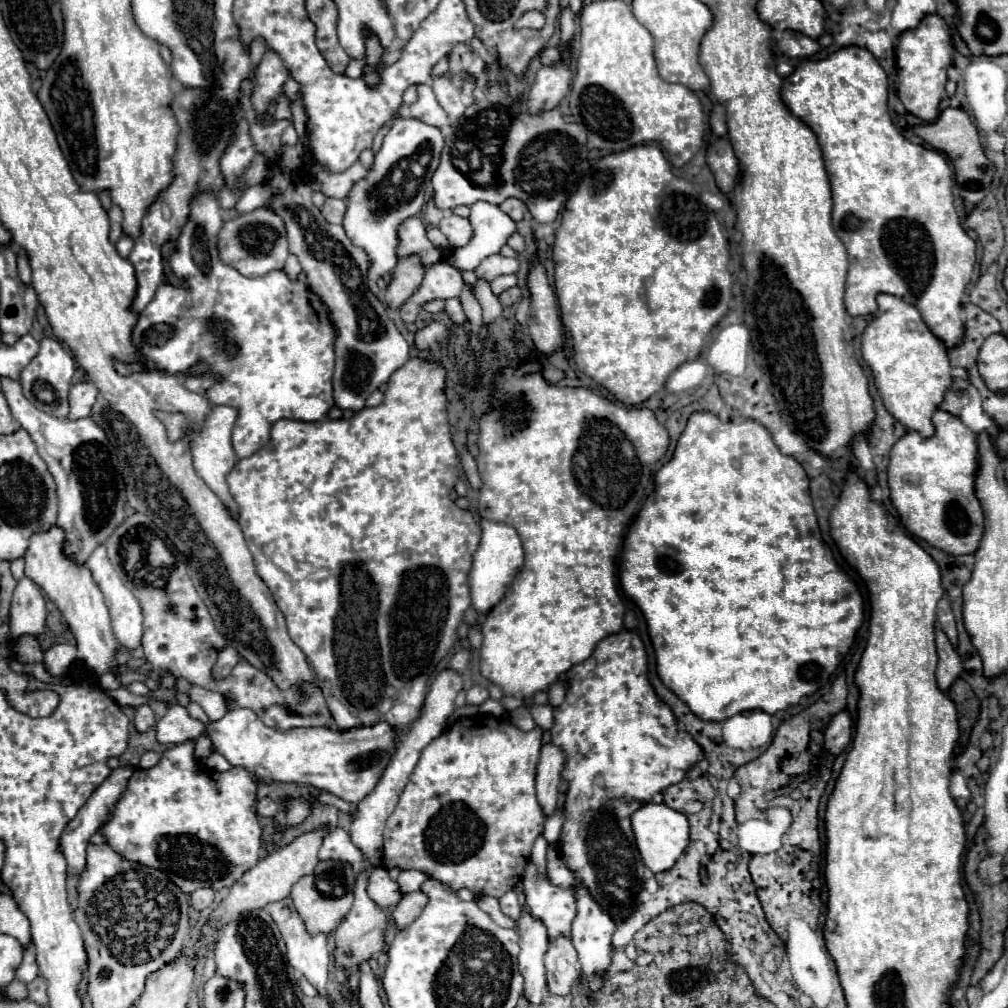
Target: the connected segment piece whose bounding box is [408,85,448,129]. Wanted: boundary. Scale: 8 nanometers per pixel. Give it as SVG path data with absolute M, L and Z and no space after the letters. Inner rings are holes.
M418 85L418 101L408 107L408 115L422 123L430 123L438 129L442 129L448 123L446 111L438 105L434 91L428 85Z

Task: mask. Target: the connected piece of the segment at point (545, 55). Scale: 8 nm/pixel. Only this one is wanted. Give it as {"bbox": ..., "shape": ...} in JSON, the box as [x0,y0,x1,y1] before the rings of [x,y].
{"bbox":[540,47,564,65],"shape":[[[544,47],[542,53],[540,53],[540,63],[542,65],[552,65],[552,63],[558,63],[562,59],[564,51],[562,47]]]}

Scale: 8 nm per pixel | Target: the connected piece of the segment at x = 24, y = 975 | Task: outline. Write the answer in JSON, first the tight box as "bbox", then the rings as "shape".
{"bbox":[16,951,38,983],"shape":[[[24,951],[24,961],[16,971],[16,979],[30,983],[38,975],[38,965],[36,965],[36,955],[34,951]]]}

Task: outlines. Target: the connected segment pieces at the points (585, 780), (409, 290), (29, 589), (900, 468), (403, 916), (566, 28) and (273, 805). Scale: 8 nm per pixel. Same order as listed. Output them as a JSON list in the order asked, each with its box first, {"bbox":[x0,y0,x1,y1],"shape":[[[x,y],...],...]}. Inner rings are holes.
[{"bbox":[550,631,704,921],"shape":[[[620,631],[618,635],[608,635],[596,645],[596,653],[584,663],[574,665],[568,671],[568,691],[560,707],[554,709],[554,727],[550,729],[552,743],[562,747],[568,755],[562,777],[568,781],[566,805],[564,805],[564,825],[558,843],[558,851],[564,863],[574,871],[582,887],[586,887],[592,899],[608,911],[614,921],[628,919],[636,897],[644,885],[644,863],[634,843],[630,827],[616,827],[616,801],[626,799],[626,803],[638,799],[640,803],[650,803],[654,793],[680,783],[690,769],[690,765],[704,759],[698,743],[678,727],[678,721],[670,707],[662,703],[648,677],[646,677],[646,653],[640,637],[632,631]]]},{"bbox":[386,255,428,307],"shape":[[[418,255],[400,257],[392,271],[392,279],[386,291],[386,303],[390,307],[400,307],[420,287],[420,281],[426,271],[428,267],[422,265]]]},{"bbox":[10,579,46,637],"shape":[[[20,579],[10,605],[12,637],[40,637],[46,627],[46,603],[42,589],[32,579]]]},{"bbox":[888,409,984,555],"shape":[[[938,409],[932,417],[932,423],[936,427],[936,433],[928,439],[918,435],[916,431],[908,431],[904,437],[900,437],[892,451],[890,451],[890,463],[888,463],[888,487],[890,487],[890,499],[894,509],[900,515],[902,525],[906,531],[918,539],[924,539],[936,549],[942,549],[950,555],[966,555],[974,553],[980,545],[982,533],[984,533],[984,519],[982,519],[982,507],[976,499],[974,481],[978,471],[978,437],[972,429],[968,429],[958,417]]]},{"bbox":[392,891,428,931],"shape":[[[422,891],[404,895],[402,901],[392,911],[392,923],[394,923],[394,927],[398,931],[406,929],[422,913],[422,909],[424,909],[426,903],[428,903],[428,897]]]},{"bbox":[560,7,576,43],"shape":[[[566,7],[560,13],[560,43],[572,43],[576,35],[576,15]]]},{"bbox":[256,797,280,817],"shape":[[[264,797],[264,799],[260,799],[260,801],[258,801],[256,809],[258,809],[258,815],[262,815],[262,817],[272,817],[272,815],[276,815],[276,813],[278,813],[280,805],[278,805],[274,799]]]}]

